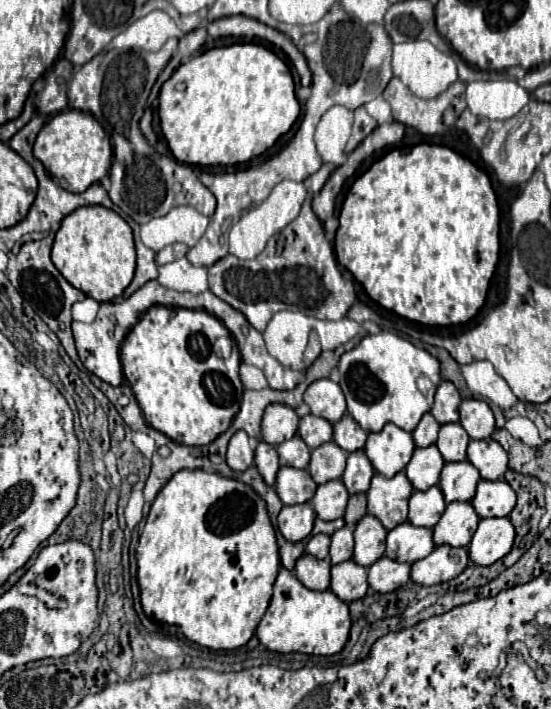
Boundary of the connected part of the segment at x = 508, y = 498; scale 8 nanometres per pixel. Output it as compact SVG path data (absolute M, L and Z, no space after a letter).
M480 480L472 506L480 518L508 516L516 506L516 492L506 480Z

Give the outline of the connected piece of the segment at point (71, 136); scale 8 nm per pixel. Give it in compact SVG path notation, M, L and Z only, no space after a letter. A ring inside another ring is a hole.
M68 108L52 116L42 126L34 140L34 156L64 190L84 192L88 186L100 182L100 178L108 174L112 162L112 146L108 134L92 114Z

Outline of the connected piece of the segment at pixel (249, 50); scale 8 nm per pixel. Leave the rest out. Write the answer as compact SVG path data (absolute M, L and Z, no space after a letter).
M242 42L242 44L230 44L230 46L220 46L220 48L210 48L206 52L200 52L200 54L194 54L188 62L182 62L174 74L162 84L160 88L160 94L158 94L158 116L160 116L160 126L162 126L162 134L168 142L168 148L172 150L174 158L178 162L184 162L184 164L196 164L196 166L218 166L218 164L224 164L224 166L230 166L230 164L240 164L240 162L248 162L250 158L256 158L260 156L262 152L266 152L282 134L286 134L292 124L298 120L300 116L300 104L296 100L296 94L294 94L294 80L292 80L292 74L290 74L290 68L284 64L284 60L280 60L272 50L264 48L262 44L254 44L254 42Z

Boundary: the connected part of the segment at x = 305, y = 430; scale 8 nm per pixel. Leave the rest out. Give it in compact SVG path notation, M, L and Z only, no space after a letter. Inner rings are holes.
M306 414L300 420L298 434L314 450L320 444L332 440L332 424L326 418L320 418L320 416L314 416L314 414Z

